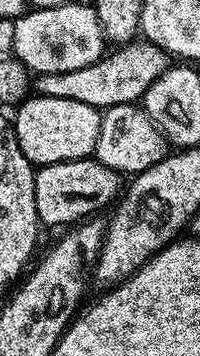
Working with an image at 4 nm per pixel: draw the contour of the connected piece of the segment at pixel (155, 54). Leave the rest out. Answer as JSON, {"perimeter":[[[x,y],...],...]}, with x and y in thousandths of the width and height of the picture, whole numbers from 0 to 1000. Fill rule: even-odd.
{"perimeter":[[[670,115],[570,143],[585,143],[570,154],[530,152],[490,177],[435,183],[435,194],[375,194],[355,205],[290,211],[185,211],[155,233],[160,264],[335,272],[415,284],[415,295],[540,306],[620,289],[685,289],[755,236],[855,185],[855,160],[740,115]]]}

